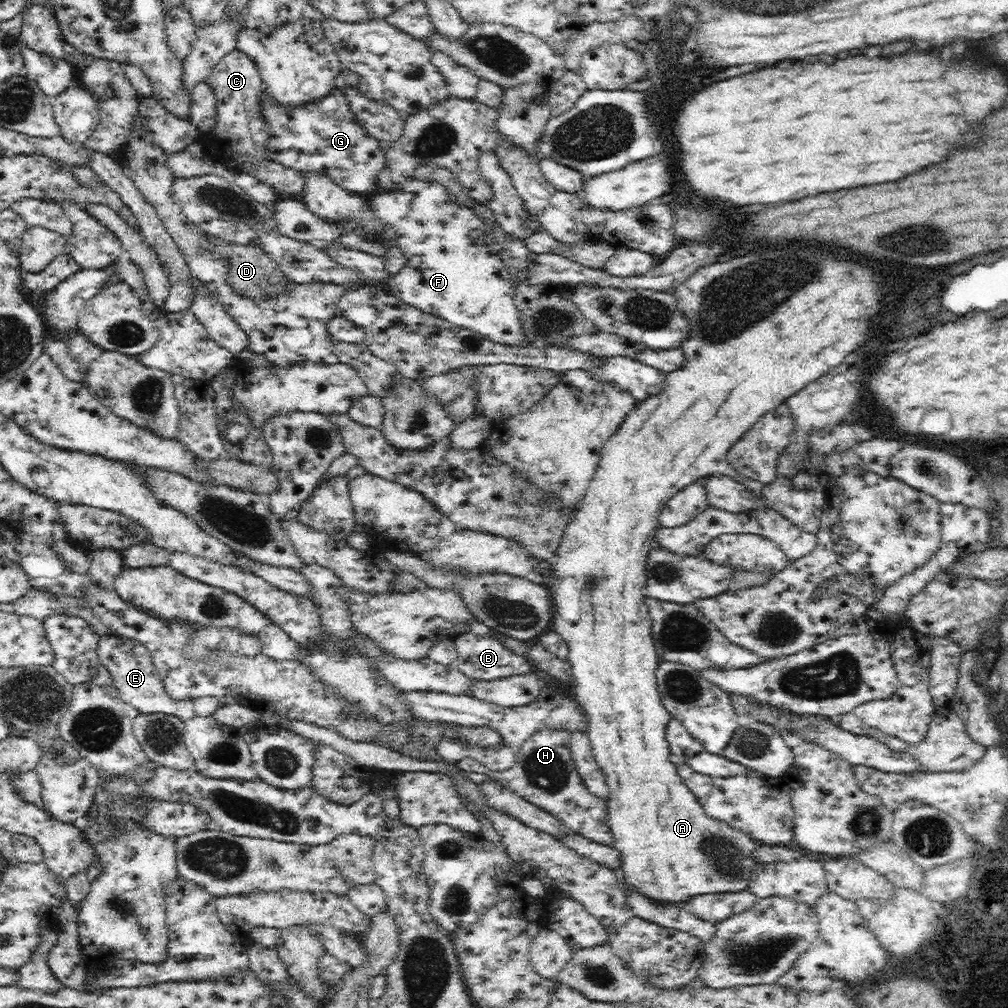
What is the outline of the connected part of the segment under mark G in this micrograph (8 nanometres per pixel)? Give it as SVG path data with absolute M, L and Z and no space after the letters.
M265 82L258 90L258 117L263 120L266 142L262 142L268 163L274 162L286 168L304 172L306 170L325 171L340 187L359 197L368 198L381 189L381 174L389 170L389 149L369 133L369 127L350 108L347 95L337 84L321 99L311 99L303 103L278 102Z

